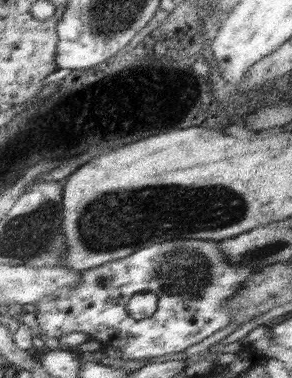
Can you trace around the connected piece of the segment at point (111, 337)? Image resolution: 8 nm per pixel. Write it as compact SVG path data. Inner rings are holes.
M165 240L141 248L124 259L112 260L107 264L81 271L81 278L76 284L65 286L59 293L45 296L35 305L39 328L44 335L56 339L69 333L82 332L89 340L100 342L103 349L113 347L121 351L122 362L183 352L230 324L233 313L227 305L229 298L235 298L235 295L239 294L245 279L267 266L235 266L220 252L219 243L220 240ZM146 292L157 294L157 311L149 318L135 320L127 313L127 302L133 295Z

